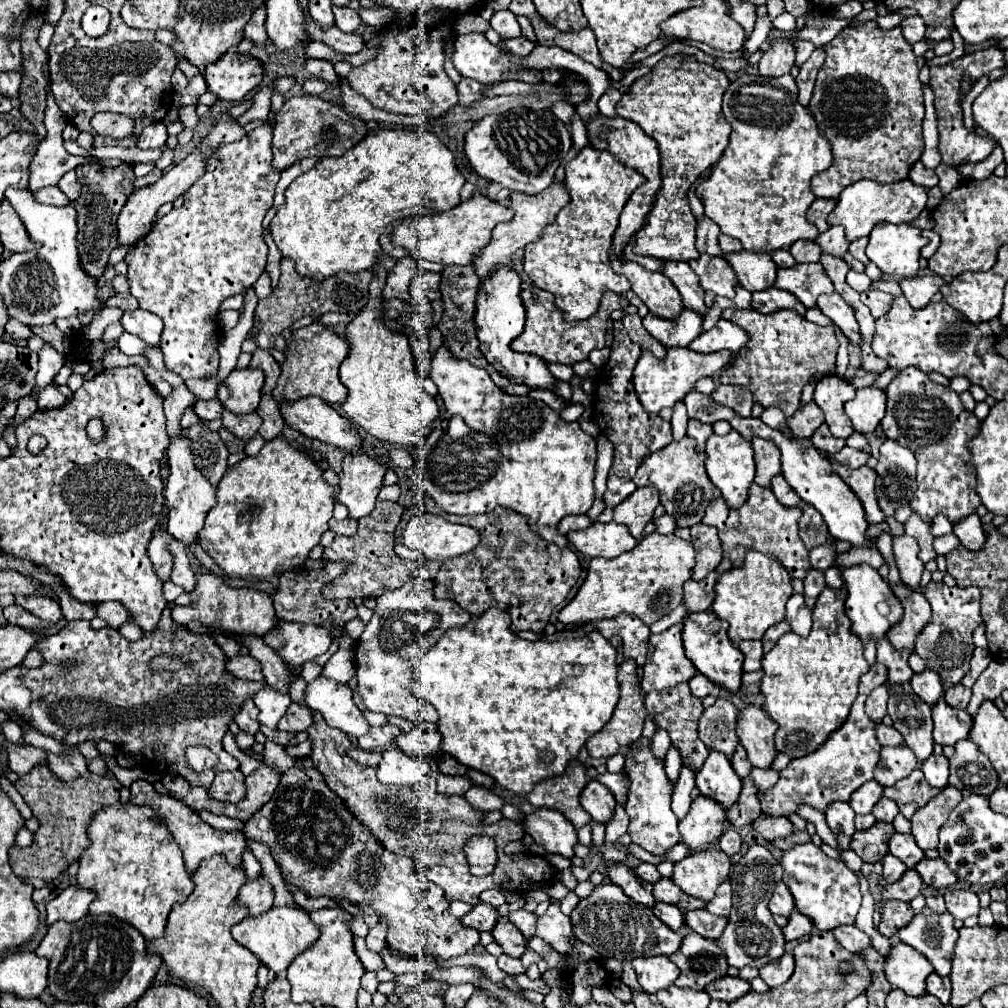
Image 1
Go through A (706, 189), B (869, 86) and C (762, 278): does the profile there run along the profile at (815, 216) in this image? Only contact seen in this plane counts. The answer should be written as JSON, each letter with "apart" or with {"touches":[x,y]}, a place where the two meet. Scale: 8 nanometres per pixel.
{"A":{"touches":[810,221]},"B":{"touches":[827,197]},"C":"apart"}

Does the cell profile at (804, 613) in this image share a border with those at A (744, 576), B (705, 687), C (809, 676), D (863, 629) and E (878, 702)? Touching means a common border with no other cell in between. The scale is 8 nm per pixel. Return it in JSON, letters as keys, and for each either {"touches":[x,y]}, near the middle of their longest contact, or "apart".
{"A":{"touches":[785,605]},"B":"apart","C":{"touches":[810,630]},"D":"apart","E":"apart"}

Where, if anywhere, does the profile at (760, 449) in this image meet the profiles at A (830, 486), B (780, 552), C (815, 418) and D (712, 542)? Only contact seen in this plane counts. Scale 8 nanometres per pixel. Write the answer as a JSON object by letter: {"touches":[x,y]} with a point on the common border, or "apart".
{"A":{"touches":[776,447]},"B":{"touches":[761,485]},"C":"apart","D":"apart"}

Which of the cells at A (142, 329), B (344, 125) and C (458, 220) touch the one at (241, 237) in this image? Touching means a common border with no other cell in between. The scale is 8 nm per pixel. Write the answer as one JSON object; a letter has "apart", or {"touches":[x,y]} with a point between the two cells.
{"A":{"touches":[159,318]},"B":{"touches":[271,149]},"C":"apart"}

